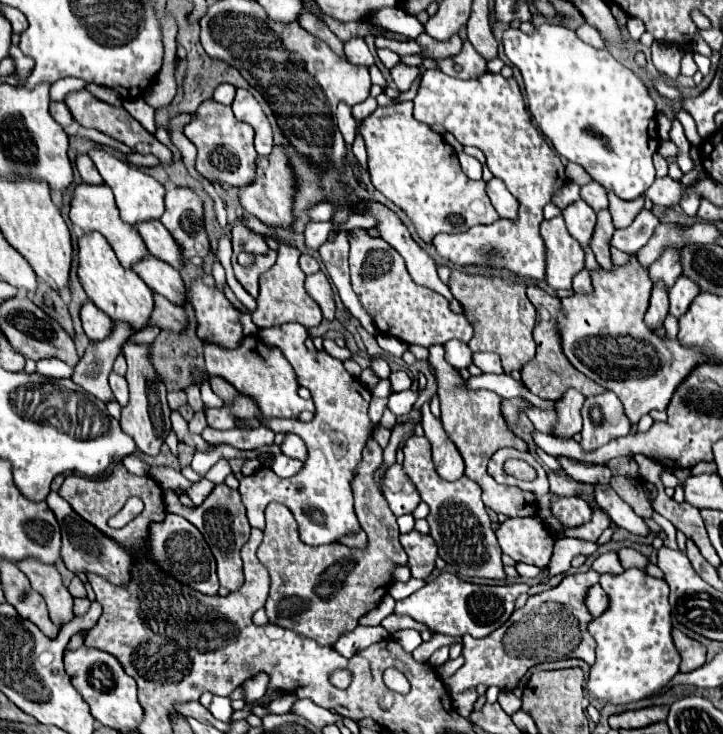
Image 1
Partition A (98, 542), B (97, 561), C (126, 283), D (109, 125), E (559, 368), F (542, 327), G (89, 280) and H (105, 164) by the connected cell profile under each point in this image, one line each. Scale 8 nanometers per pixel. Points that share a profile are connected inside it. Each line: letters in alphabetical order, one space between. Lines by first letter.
A B
C G
D
E F
H

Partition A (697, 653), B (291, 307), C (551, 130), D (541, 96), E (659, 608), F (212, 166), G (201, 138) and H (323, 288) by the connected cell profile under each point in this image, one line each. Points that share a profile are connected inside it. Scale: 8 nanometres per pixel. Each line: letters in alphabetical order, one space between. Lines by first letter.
A
B
C D
E
F G
H

